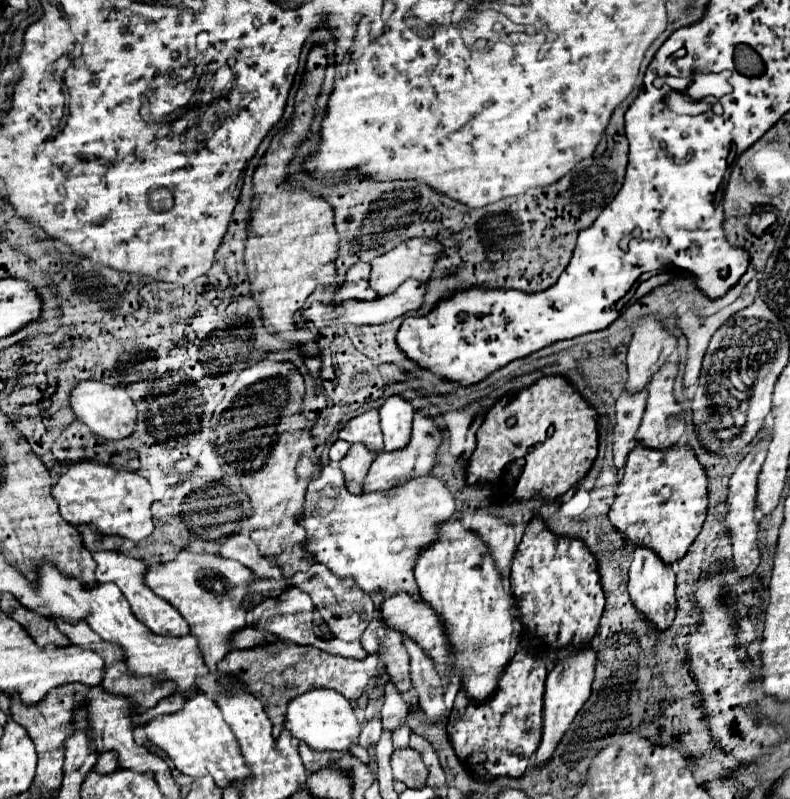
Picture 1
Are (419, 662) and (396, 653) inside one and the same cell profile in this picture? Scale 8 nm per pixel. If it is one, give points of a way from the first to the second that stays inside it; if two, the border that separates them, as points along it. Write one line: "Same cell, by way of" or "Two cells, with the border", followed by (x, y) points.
Two cells, with the border (403, 635), (403, 643), (410, 659), (413, 691), (415, 691), (417, 699), (419, 699), (419, 707)

